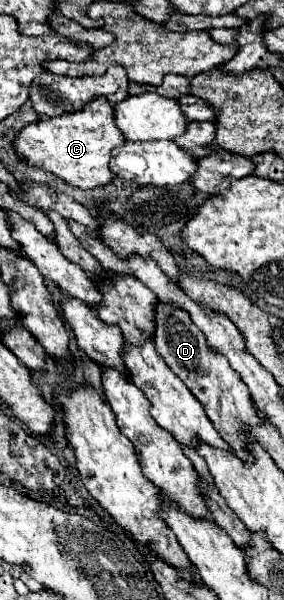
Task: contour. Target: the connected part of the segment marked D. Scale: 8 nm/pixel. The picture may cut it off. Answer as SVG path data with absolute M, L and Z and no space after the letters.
M158 300L154 306L154 344L158 354L164 358L168 368L192 390L196 400L204 406L208 418L212 420L218 434L232 446L232 450L246 462L252 462L252 458L246 454L246 440L240 434L242 430L250 430L250 424L260 424L262 418L256 414L250 398L250 390L246 390L246 384L234 370L230 370L230 364L222 354L214 354L210 346L206 346L206 338L194 322L190 322L190 314L184 310L166 310L162 302Z

